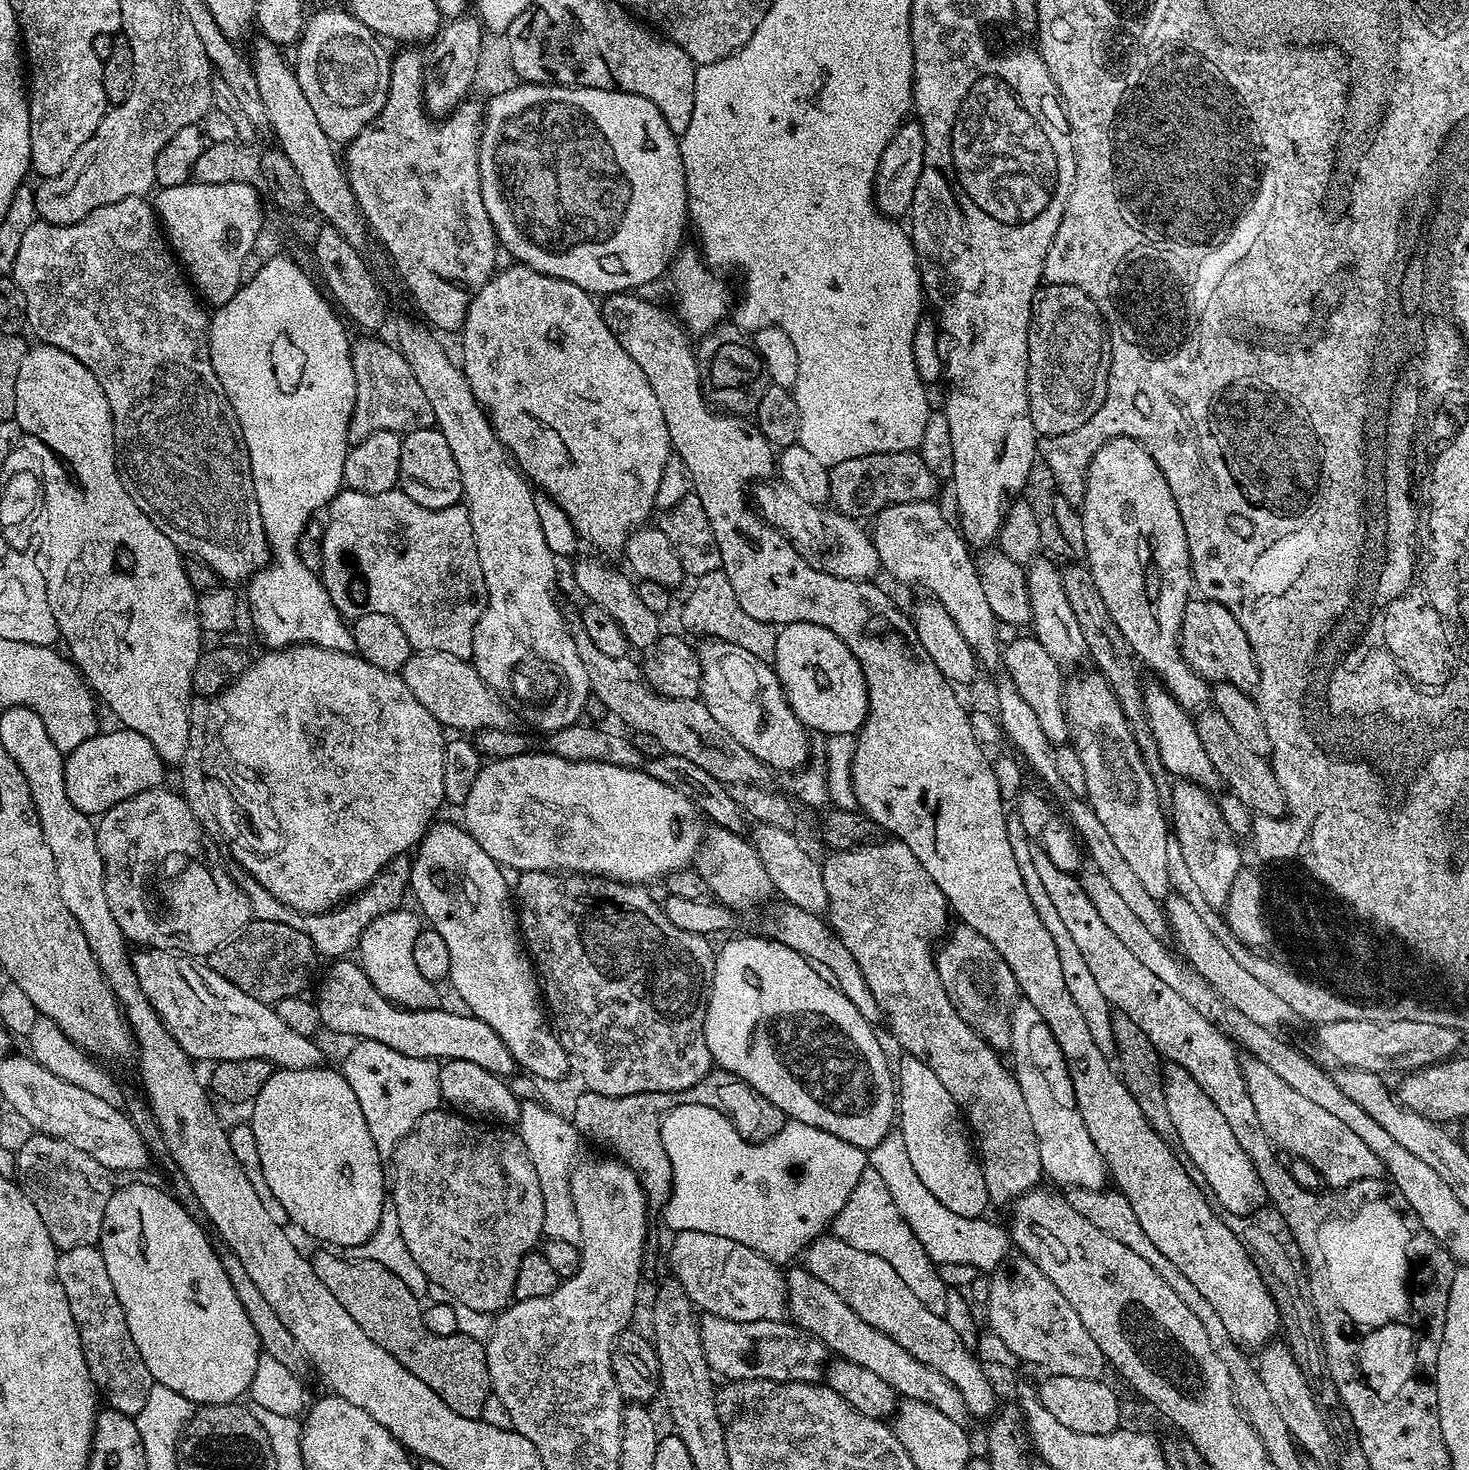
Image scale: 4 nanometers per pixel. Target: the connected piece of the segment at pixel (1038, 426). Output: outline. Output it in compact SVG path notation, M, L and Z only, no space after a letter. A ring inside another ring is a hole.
M1045 283L1036 293L1036 298L1032 302L1032 320L1028 324L1028 405L1030 406L1030 422L1034 422L1034 430L1037 437L1057 436L1058 434L1070 434L1070 430L1078 430L1094 414L1100 412L1102 402L1106 398L1108 389L1108 375L1110 374L1110 362L1112 361L1112 341L1108 334L1108 329L1104 323L1098 306L1082 290L1078 290L1069 284L1049 284Z

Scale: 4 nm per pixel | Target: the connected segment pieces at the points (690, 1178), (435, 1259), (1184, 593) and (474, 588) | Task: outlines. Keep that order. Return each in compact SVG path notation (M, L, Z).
M679 1104L677 1108L670 1109L665 1114L660 1127L660 1137L672 1167L672 1193L662 1209L665 1226L672 1228L673 1233L698 1230L702 1234L718 1234L722 1238L730 1238L742 1246L750 1246L750 1250L758 1250L758 1254L762 1254L771 1264L777 1266L791 1265L795 1261L792 1259L795 1256L797 1259L804 1249L831 1225L842 1210L842 1206L846 1206L850 1194L854 1194L854 1188L858 1186L862 1174L869 1168L868 1152L865 1149L850 1146L850 1142L842 1142L842 1138L834 1138L834 1134L826 1134L826 1130L818 1130L818 1126L806 1126L797 1120L788 1120L782 1126L782 1130L774 1134L774 1138L763 1140L760 1144L749 1144L736 1132L736 1125L730 1123L721 1112L710 1110L710 1106L697 1104Z
M443 1107L422 1114L392 1155L390 1202L398 1210L402 1239L429 1285L442 1286L445 1297L479 1312L499 1314L513 1303L518 1265L544 1236L538 1170L534 1170L534 1162L530 1162L530 1154L515 1131L485 1126Z
M1114 436L1105 439L1103 446L1094 454L1088 467L1088 477L1084 487L1084 503L1078 511L1082 518L1084 535L1083 555L1088 556L1086 566L1110 610L1110 618L1122 630L1133 656L1145 669L1153 672L1155 679L1163 684L1186 710L1200 708L1210 700L1210 684L1204 677L1192 671L1180 652L1180 627L1182 614L1193 591L1192 563L1186 542L1186 530L1182 526L1182 514L1170 494L1170 486L1158 470L1158 462L1136 440L1128 436Z
M399 487L386 490L382 494L362 494L351 490L342 490L332 500L326 509L328 525L324 528L324 537L320 540L320 568L318 575L320 581L326 586L326 594L330 594L330 602L345 618L374 614L386 614L386 618L394 618L398 626L402 626L402 634L410 642L410 646L417 652L441 652L442 654L454 654L454 658L462 658L466 661L472 659L472 647L474 646L474 626L478 626L478 618L482 618L482 610L488 605L486 594L486 582L482 574L482 566L478 566L478 550L474 542L474 530L470 526L468 510L463 503L445 508L427 508L418 506L401 492Z

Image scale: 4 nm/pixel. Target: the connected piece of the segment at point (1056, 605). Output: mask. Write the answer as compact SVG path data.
M1037 558L1027 565L1028 593L1030 594L1030 610L1032 611L1031 631L1036 641L1046 649L1046 654L1054 658L1061 669L1068 670L1071 664L1088 656L1086 638L1082 638L1082 630L1078 627L1078 618L1074 614L1074 606L1066 598L1064 577L1061 569L1055 568L1045 558Z

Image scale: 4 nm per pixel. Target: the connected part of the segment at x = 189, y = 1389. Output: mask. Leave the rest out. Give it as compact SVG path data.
M128 1184L125 1188L117 1187L112 1193L110 1202L106 1202L106 1214L102 1214L102 1230L98 1245L103 1260L106 1261L106 1271L110 1273L110 1282L114 1282L114 1294L118 1294L118 1302L126 1314L126 1326L130 1326L130 1338L134 1338L134 1346L138 1346L138 1354L142 1354L142 1362L146 1362L146 1370L150 1370L153 1381L162 1386L170 1386L170 1390L178 1390L182 1398L190 1398L193 1405L231 1404L241 1399L240 1395L247 1393L252 1386L254 1370L258 1370L258 1362L262 1355L258 1334L250 1317L243 1309L230 1278L226 1276L220 1261L217 1246L208 1241L204 1233L205 1225L199 1224L197 1217L187 1212L175 1199L171 1191L155 1188L152 1184Z

